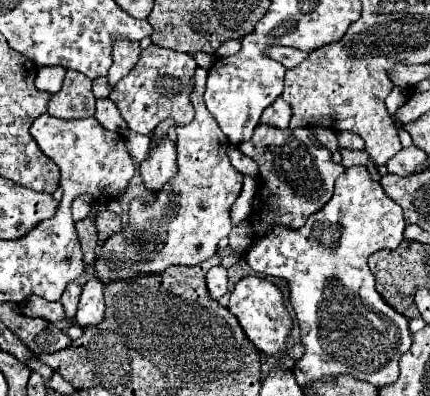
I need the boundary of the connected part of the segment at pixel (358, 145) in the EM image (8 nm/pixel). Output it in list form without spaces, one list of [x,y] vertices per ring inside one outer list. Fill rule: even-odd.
[[[337,132],[337,140],[339,140],[339,148],[351,148],[351,150],[363,150],[365,142],[363,138],[359,138],[355,132]]]

